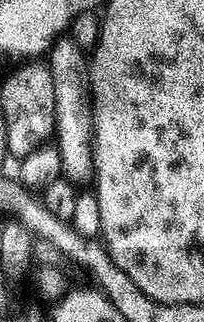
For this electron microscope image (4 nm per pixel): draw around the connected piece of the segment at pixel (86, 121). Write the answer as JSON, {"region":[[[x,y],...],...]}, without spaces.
{"region":[[[63,36],[52,45],[45,58],[53,76],[55,97],[55,138],[61,156],[62,177],[68,182],[90,183],[95,177],[95,116],[91,108],[91,79],[89,58],[69,36]]]}

